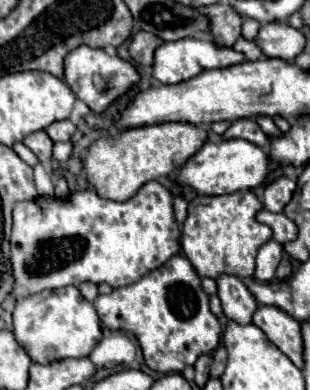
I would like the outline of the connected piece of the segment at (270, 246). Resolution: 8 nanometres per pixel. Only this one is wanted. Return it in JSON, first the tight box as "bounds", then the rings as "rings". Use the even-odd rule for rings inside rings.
{"bounds":[255,240,283,282],"rings":[[[269,240],[259,248],[257,268],[255,268],[255,278],[259,282],[275,280],[275,270],[277,270],[277,264],[281,262],[281,250],[283,248],[275,240]]]}

